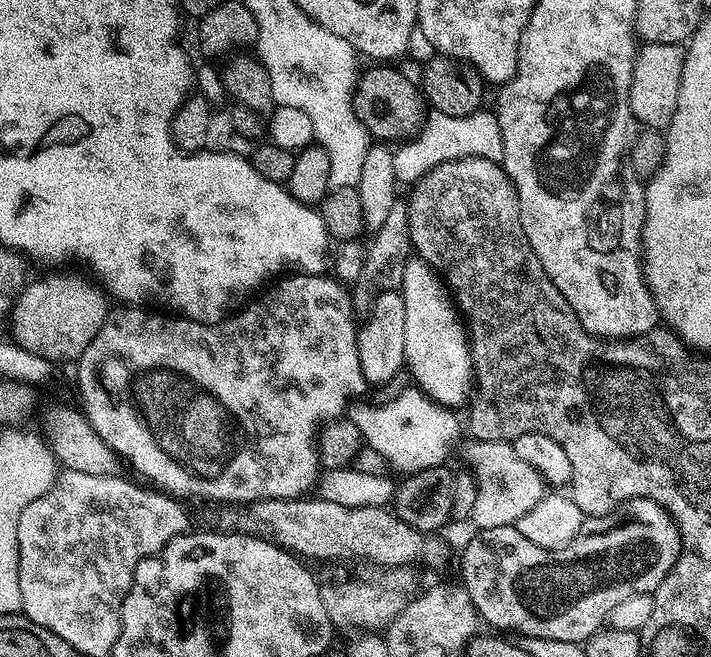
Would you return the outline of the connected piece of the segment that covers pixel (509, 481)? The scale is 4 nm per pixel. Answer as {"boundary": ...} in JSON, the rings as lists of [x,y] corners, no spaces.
{"boundary":[[[465,439],[458,456],[468,463],[476,493],[472,496],[472,520],[477,529],[515,524],[516,520],[546,495],[546,485],[539,474],[514,454],[511,443],[503,440]]]}

